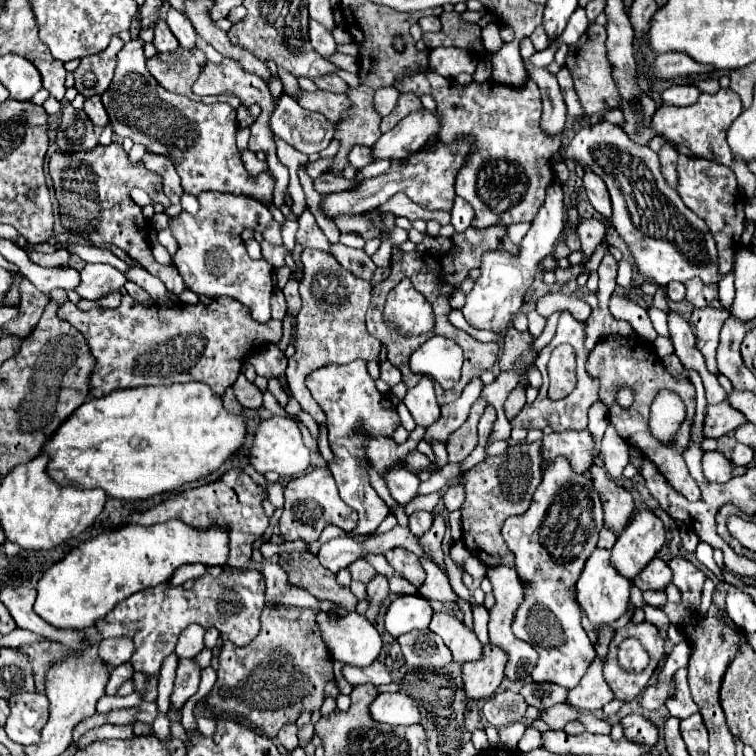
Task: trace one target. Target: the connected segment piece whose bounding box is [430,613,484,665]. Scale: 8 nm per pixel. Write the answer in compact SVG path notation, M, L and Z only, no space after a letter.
M434 613L430 621L430 631L434 631L444 639L444 643L452 651L454 661L460 665L478 661L484 657L484 651L482 651L484 645L478 641L478 637L470 629L466 629L462 621L458 621L452 615Z

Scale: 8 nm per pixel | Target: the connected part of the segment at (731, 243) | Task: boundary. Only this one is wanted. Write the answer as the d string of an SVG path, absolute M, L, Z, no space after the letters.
M680 153L678 157L678 193L684 205L706 221L716 247L718 247L718 271L724 275L732 269L734 253L740 247L740 235L744 229L744 195L736 185L734 171L726 165L720 165L710 159L698 159Z

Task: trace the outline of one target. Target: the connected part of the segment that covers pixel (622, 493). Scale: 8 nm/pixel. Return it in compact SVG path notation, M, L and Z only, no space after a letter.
M600 465L590 467L590 481L602 499L604 527L612 529L614 533L622 533L634 513L632 495L624 487L616 485L616 481Z

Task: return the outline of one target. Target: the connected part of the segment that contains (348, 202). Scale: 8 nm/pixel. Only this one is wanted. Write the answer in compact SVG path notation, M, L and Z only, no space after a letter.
M460 139L454 145L436 143L432 147L424 147L416 153L412 153L404 161L404 165L400 165L400 161L394 161L392 169L384 175L364 179L358 187L348 189L348 191L322 195L320 207L322 207L324 215L330 221L334 221L340 215L358 215L358 213L372 211L372 209L380 207L382 203L386 203L394 193L406 193L414 203L418 203L426 209L450 211L452 203L454 203L454 177L456 177L458 169L464 165L464 159L466 159L468 153L470 153L470 141L468 139Z

